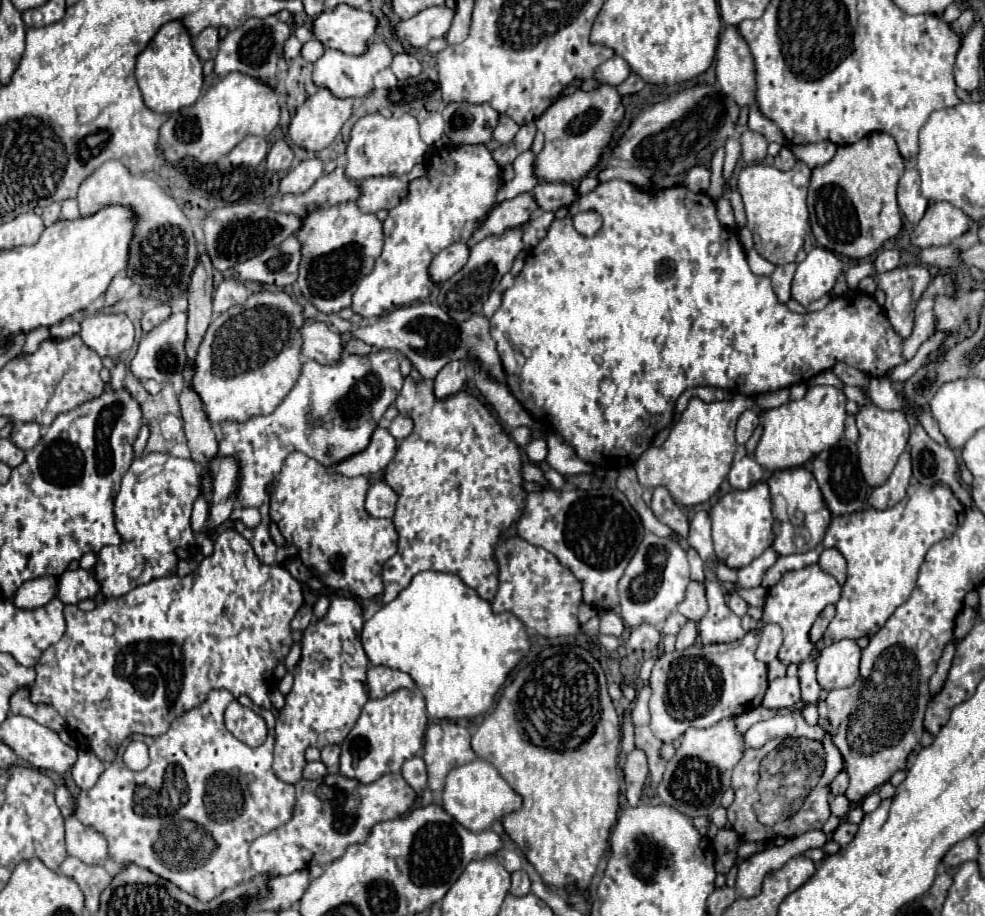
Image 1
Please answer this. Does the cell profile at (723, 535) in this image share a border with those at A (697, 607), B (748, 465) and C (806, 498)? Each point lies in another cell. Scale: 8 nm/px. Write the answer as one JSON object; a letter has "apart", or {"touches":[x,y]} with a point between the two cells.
{"A":"apart","B":{"touches":[749,486]},"C":{"touches":[771,511]}}

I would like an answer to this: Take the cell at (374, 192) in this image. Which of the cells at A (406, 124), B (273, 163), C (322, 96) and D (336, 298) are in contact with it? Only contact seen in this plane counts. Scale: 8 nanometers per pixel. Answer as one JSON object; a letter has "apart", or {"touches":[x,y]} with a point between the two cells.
{"A":{"touches":[382,175]},"B":"apart","C":"apart","D":{"touches":[362,210]}}

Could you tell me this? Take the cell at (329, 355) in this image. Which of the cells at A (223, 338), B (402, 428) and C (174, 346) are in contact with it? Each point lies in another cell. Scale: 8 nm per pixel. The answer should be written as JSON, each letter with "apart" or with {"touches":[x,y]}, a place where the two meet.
{"A":{"touches":[300,335]},"B":"apart","C":"apart"}

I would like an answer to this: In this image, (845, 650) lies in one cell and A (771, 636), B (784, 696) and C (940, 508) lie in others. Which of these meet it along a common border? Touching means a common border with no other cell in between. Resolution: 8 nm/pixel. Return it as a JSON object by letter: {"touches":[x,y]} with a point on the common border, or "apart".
{"A":"apart","B":"apart","C":{"touches":[840,640]}}

